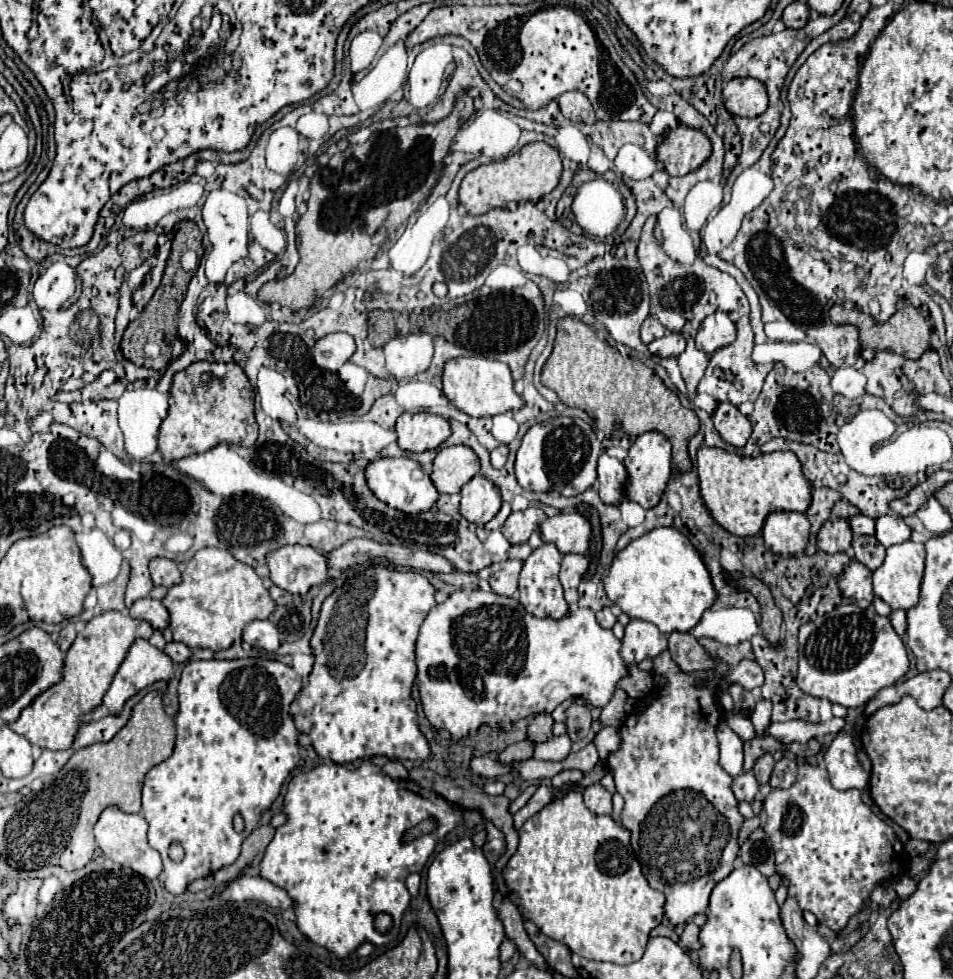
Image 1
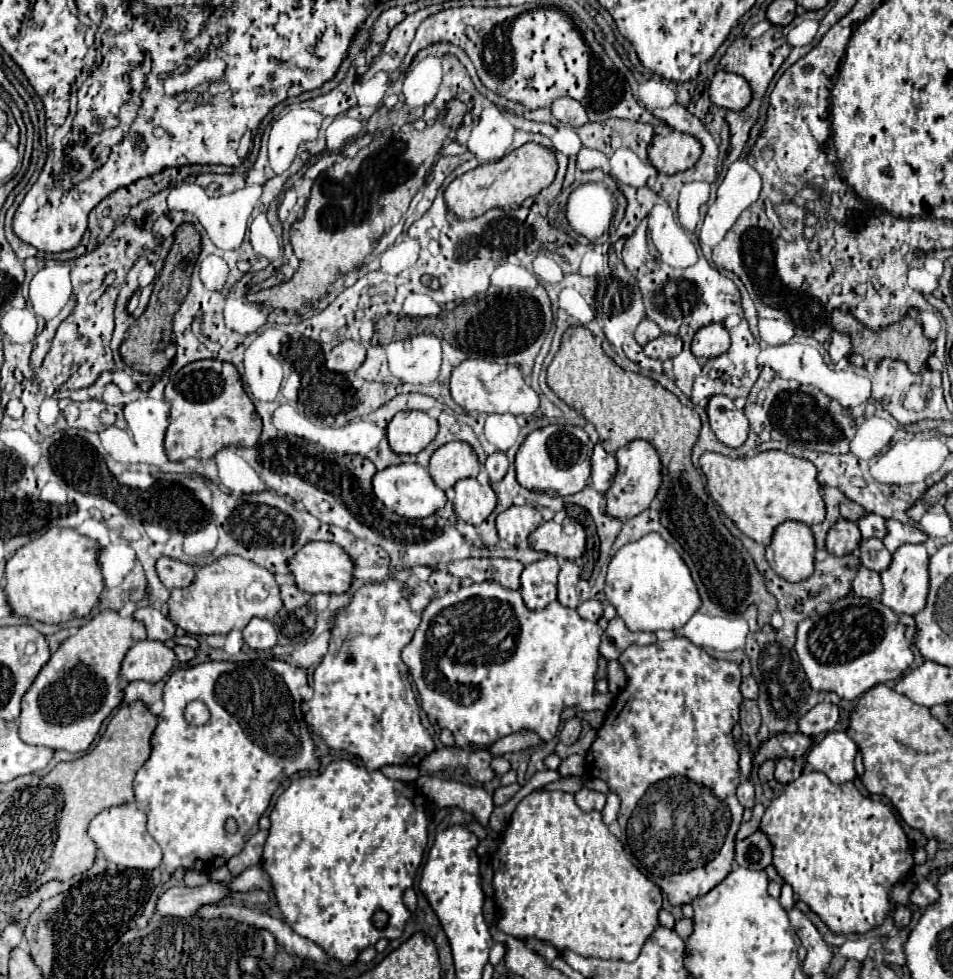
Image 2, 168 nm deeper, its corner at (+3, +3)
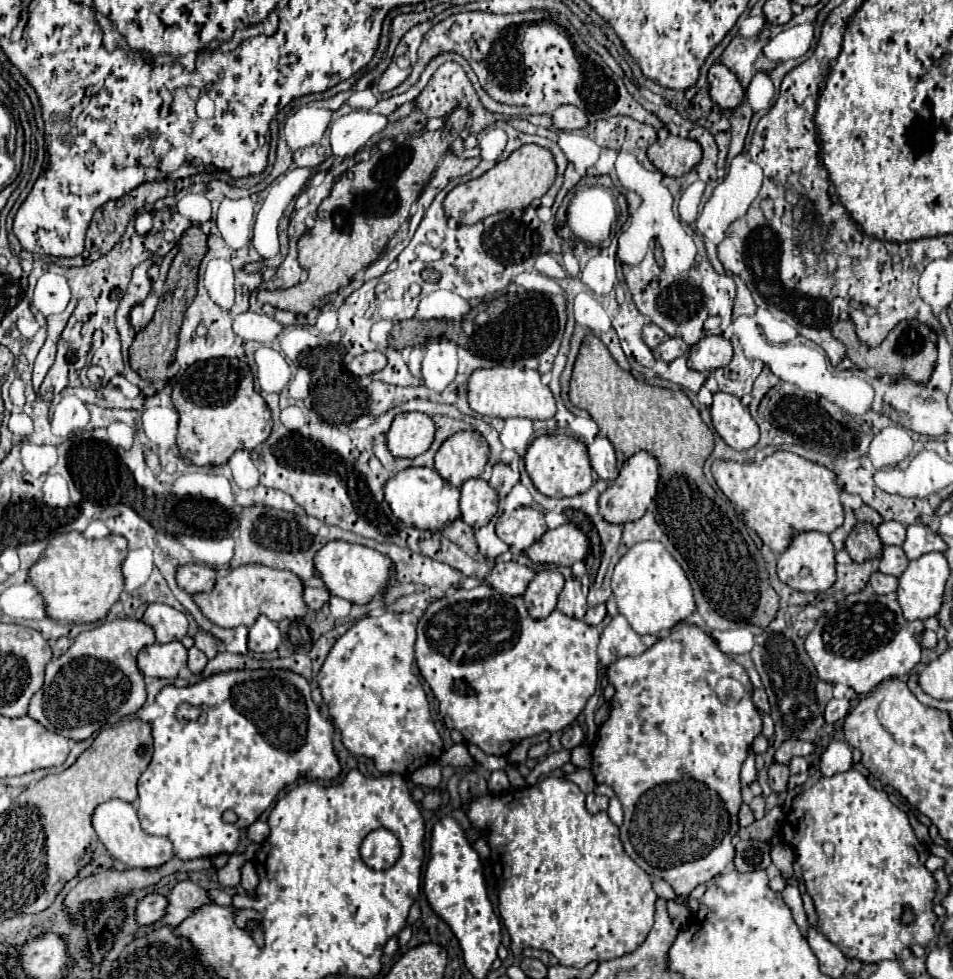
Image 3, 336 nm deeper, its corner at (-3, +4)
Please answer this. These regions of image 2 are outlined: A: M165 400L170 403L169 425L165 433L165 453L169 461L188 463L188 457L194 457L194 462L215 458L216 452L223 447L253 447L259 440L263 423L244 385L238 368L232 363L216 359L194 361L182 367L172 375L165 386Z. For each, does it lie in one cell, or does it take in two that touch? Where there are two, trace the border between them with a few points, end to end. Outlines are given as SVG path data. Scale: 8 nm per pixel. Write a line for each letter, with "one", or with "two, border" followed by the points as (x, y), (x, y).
A: one

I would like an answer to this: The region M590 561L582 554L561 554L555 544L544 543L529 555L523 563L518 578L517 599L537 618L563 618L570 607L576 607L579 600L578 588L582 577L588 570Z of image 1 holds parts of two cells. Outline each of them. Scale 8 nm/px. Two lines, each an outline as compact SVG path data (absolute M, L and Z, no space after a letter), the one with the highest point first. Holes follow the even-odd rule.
M544 543L529 555L523 563L518 578L517 599L525 607L525 611L530 612L537 618L563 618L569 613L569 604L565 601L562 584L560 584L559 573L563 554L559 552L555 544Z
M565 554L560 567L559 580L569 607L576 607L579 600L578 588L582 577L588 570L590 561L586 555Z

